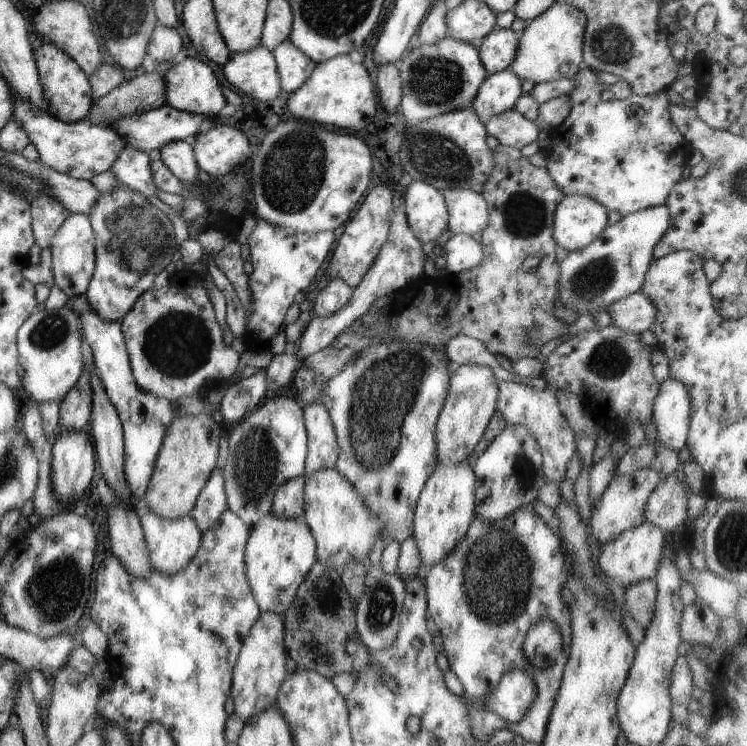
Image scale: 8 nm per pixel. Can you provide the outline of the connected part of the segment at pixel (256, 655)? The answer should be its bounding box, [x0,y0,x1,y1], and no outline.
[230,610,285,721]

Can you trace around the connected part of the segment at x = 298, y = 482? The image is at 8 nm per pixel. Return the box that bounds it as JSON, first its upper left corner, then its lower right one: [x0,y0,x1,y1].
[270,475,303,518]

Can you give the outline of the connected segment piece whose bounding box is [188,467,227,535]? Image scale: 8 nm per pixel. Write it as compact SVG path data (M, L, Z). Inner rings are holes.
M215 467L211 470L205 486L197 496L197 500L188 516L195 522L197 530L202 535L209 526L213 526L215 520L227 509L224 479L222 470Z

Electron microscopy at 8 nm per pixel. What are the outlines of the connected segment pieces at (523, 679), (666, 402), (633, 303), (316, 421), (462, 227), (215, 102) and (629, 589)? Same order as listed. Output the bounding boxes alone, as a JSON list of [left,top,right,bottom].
[[485,668,537,722],[652,377,691,450],[607,292,657,333],[302,402,337,475],[441,187,489,235],[165,57,226,115],[625,578,656,629]]

